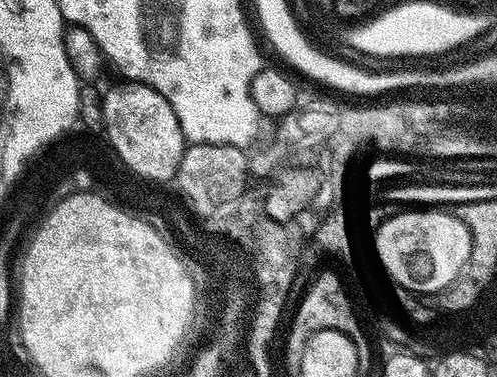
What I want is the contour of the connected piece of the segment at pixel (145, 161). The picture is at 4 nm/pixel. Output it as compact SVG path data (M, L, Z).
M122 80L120 84L110 84L111 91L103 97L106 102L103 133L108 148L120 149L129 165L148 177L169 176L177 165L181 147L186 143L179 119L175 119L175 111L171 111L171 103L167 103L159 91L138 81Z

